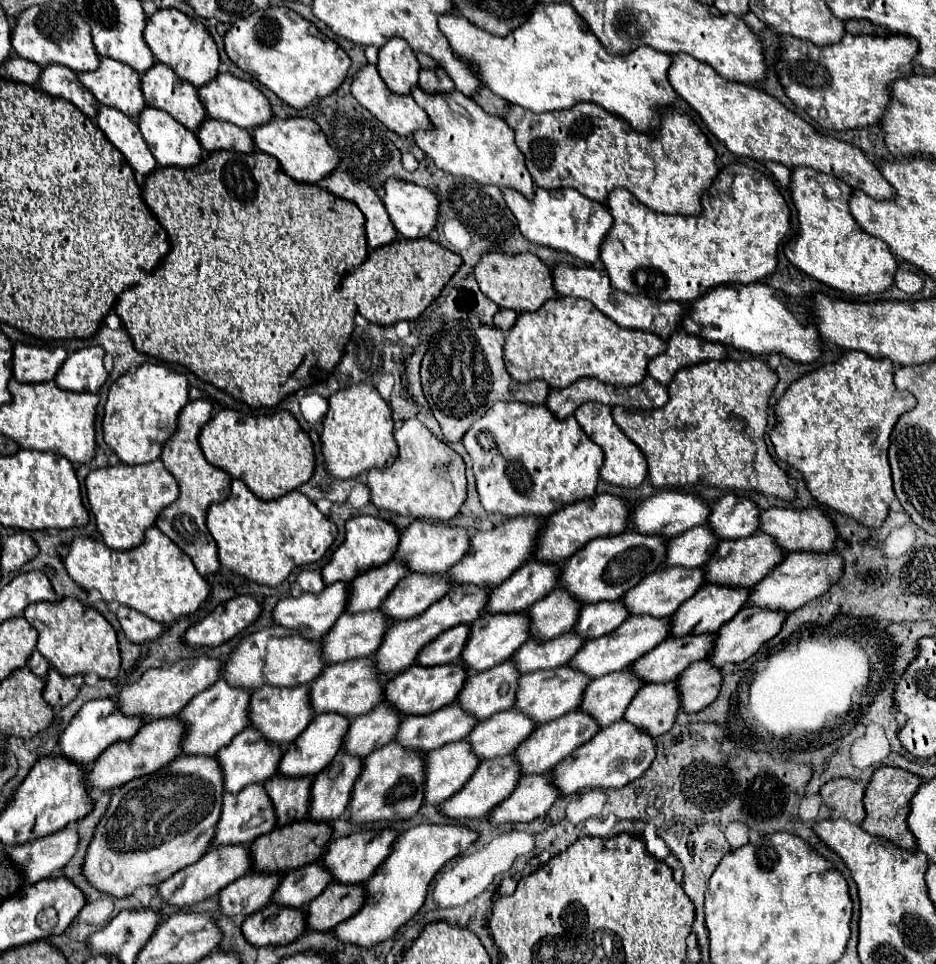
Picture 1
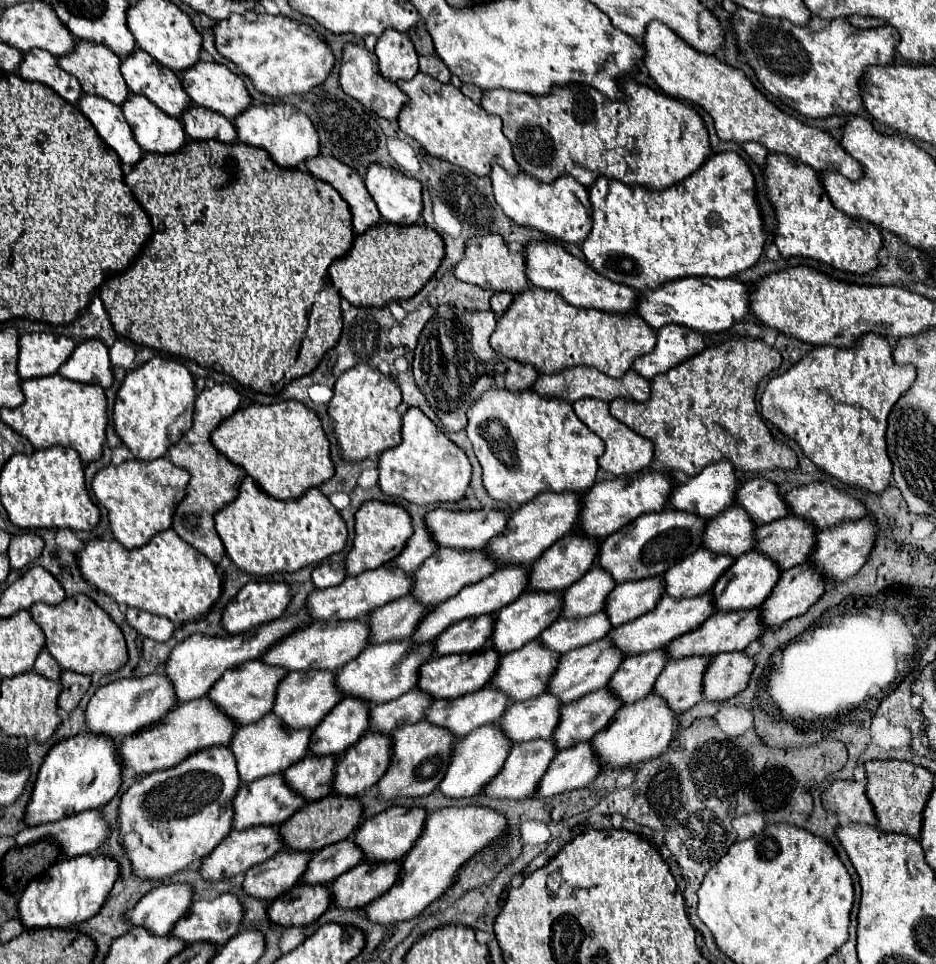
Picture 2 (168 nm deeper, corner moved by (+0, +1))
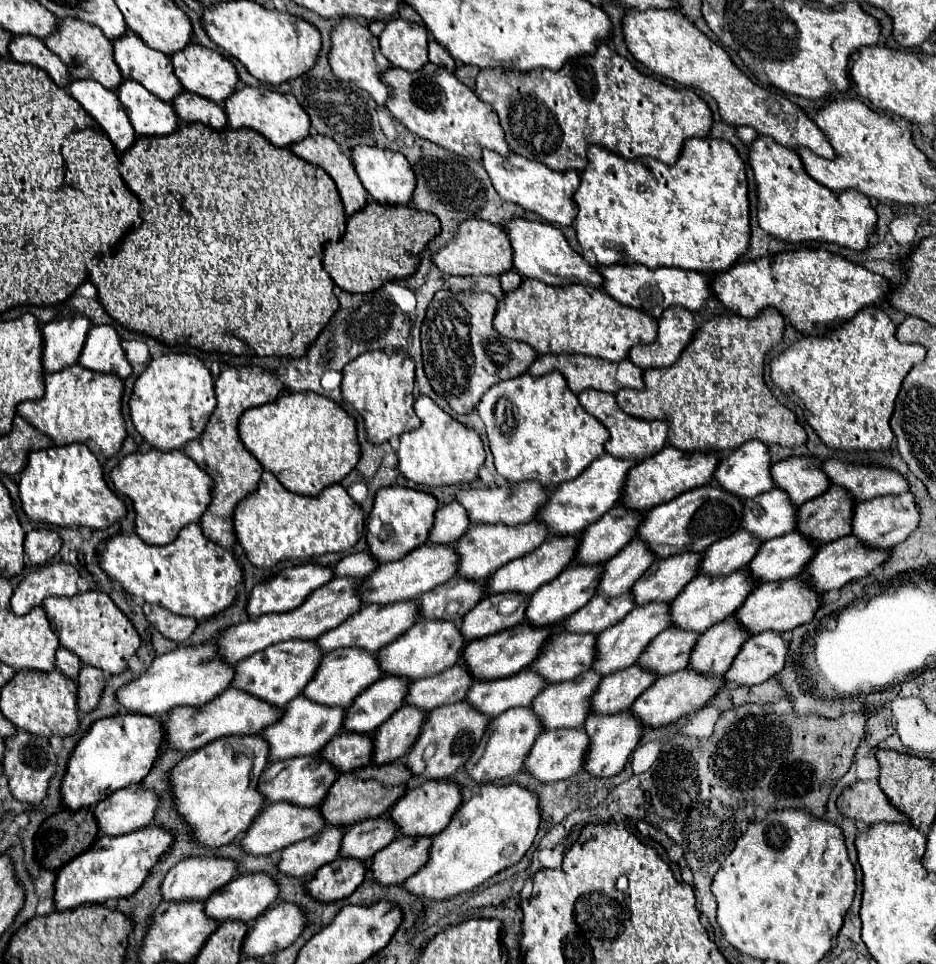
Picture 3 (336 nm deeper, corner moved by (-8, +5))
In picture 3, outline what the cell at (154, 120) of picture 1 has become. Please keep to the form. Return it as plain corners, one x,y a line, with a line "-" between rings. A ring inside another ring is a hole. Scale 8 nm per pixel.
124,80
116,88
116,94
138,136
164,136
178,128
172,104
160,100
136,80

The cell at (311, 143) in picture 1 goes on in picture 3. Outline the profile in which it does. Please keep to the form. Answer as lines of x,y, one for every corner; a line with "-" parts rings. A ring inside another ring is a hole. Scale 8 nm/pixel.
238,86
232,92
232,96
224,100
222,106
224,106
230,128
252,128
260,132
264,138
268,138
274,146
288,148
292,142
298,142
300,138
308,136
308,128
310,128
308,114
302,110
302,106
296,102
292,94
282,94
268,88
252,88
252,86
240,88

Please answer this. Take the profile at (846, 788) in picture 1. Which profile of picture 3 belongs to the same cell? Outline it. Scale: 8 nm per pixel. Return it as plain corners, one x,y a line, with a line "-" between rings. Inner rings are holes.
876,780
872,782
854,782
838,798
838,810
842,816
860,820
866,826
878,822
906,822
906,814
890,806
890,800
882,792

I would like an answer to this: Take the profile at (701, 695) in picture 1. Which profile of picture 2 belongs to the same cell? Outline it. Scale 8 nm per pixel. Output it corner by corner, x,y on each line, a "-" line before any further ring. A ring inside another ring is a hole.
744,652
716,654
704,672
704,680
702,680
704,700
724,702
736,696
746,688
752,668
754,668
754,660

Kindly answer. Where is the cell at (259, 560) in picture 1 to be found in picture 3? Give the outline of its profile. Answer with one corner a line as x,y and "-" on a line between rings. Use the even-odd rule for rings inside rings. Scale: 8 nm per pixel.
268,470
262,474
258,490
244,498
234,512
234,528
238,542
246,550
248,560
256,568
270,568
280,560
288,558
314,558
326,552
344,552
350,550
364,534
364,510
350,498
342,484
332,484
324,488
318,496
300,496
286,490
274,474

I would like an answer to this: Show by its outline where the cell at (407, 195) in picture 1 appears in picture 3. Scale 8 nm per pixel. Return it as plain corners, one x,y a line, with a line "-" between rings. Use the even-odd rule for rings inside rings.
356,146
350,150
350,160
358,178
362,180
370,198
382,204
408,204
412,200
412,192
416,188
416,176
408,164
408,160
394,150
382,150
376,146

